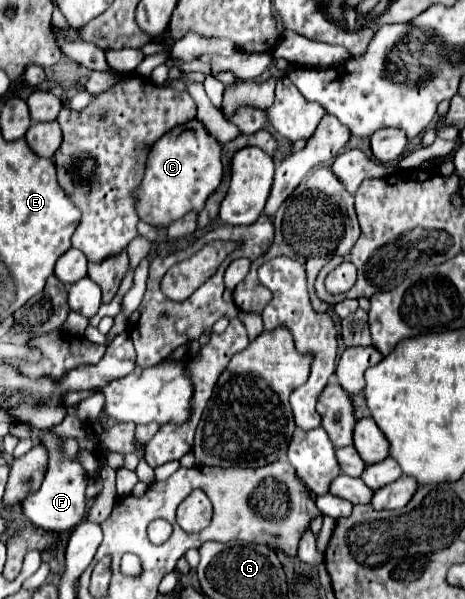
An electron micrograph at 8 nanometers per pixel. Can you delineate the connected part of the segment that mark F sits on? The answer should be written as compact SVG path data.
M47 430L41 432L41 442L49 450L49 470L43 480L43 486L35 492L29 494L21 504L23 516L37 528L49 530L49 532L67 532L75 524L83 520L85 514L85 488L87 488L87 472L81 468L81 464L75 460L75 454L79 450L75 440L55 440Z

